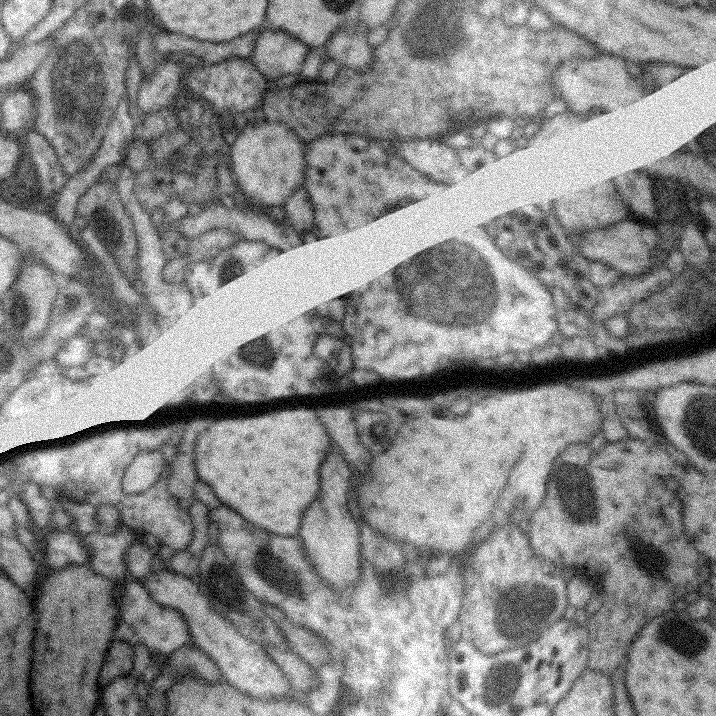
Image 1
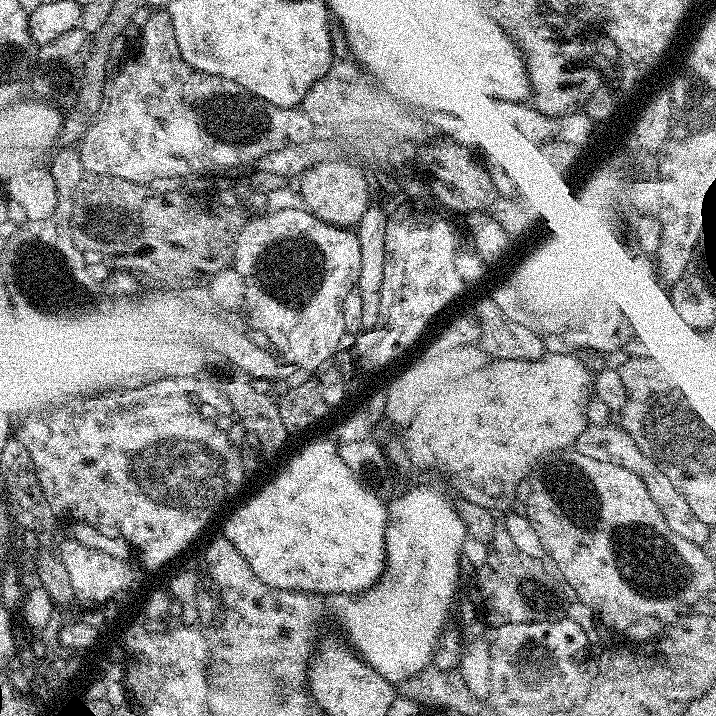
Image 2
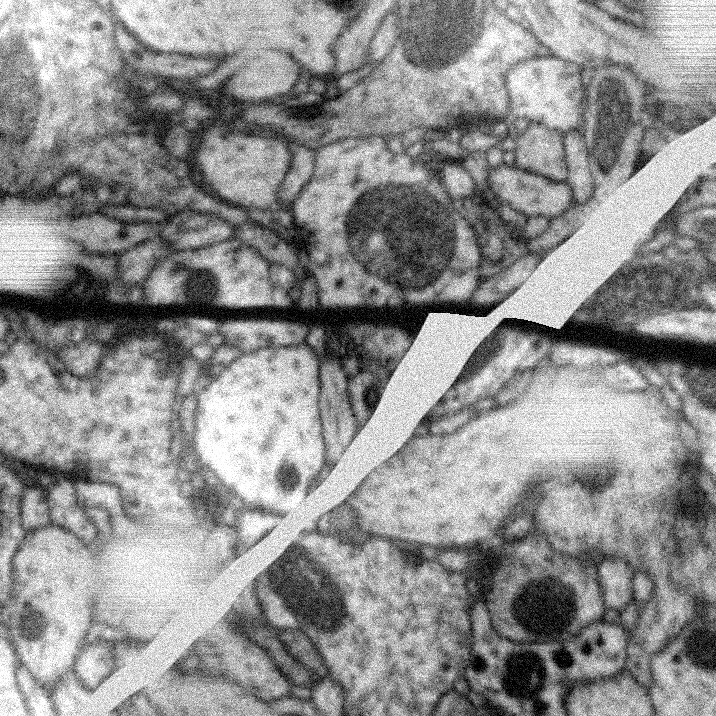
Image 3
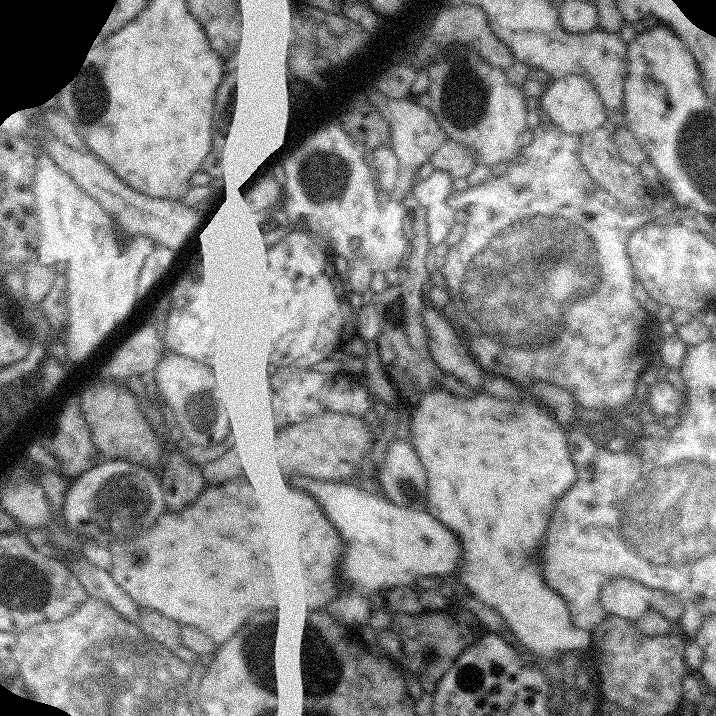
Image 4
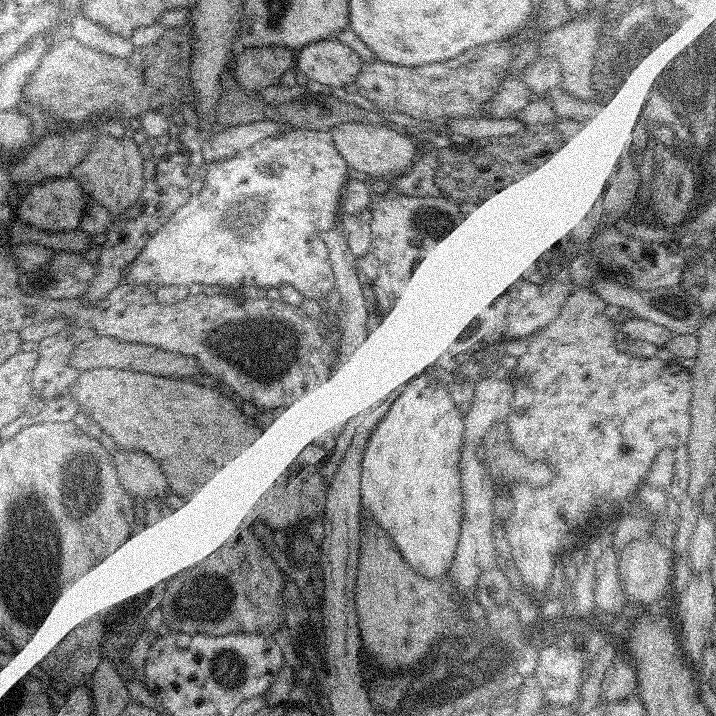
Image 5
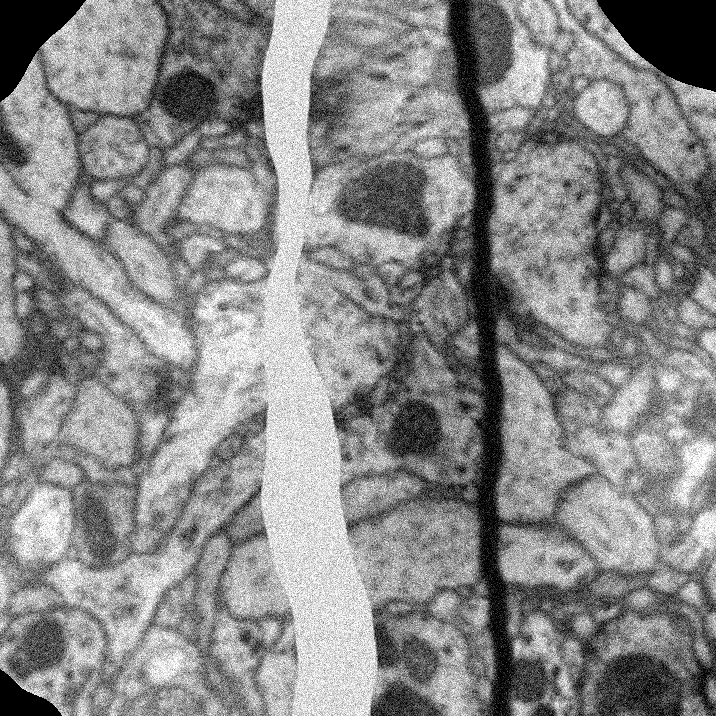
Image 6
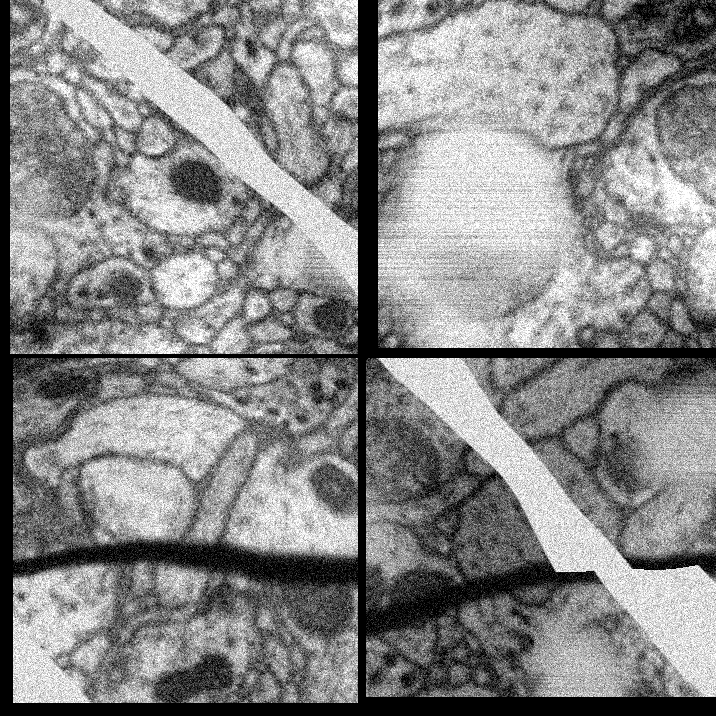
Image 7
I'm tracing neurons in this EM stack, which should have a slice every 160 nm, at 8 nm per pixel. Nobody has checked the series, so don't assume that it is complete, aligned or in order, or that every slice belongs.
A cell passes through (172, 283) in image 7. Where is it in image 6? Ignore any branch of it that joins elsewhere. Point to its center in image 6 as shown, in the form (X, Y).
(601, 105)

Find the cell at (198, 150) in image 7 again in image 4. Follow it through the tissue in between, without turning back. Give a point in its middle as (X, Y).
(475, 104)

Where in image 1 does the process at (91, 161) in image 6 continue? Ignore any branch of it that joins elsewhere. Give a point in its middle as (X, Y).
(273, 55)

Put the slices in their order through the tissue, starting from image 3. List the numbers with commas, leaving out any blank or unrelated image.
3, 1, 5, 6, 2, 4, 7

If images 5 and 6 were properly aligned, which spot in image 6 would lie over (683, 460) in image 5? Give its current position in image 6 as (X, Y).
(619, 176)

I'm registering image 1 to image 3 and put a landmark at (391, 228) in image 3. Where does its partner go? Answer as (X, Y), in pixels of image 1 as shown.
(426, 275)

